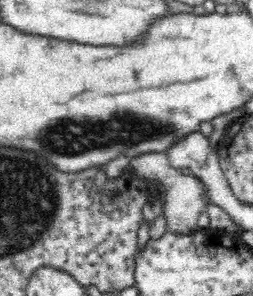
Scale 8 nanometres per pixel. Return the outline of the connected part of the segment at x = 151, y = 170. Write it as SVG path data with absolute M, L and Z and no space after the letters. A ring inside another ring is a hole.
M164 152L139 154L129 158L128 168L135 170L142 177L151 178L161 183L162 216L166 223L166 231L175 235L192 233L197 227L200 214L207 207L207 197L203 183L193 175L171 167Z

